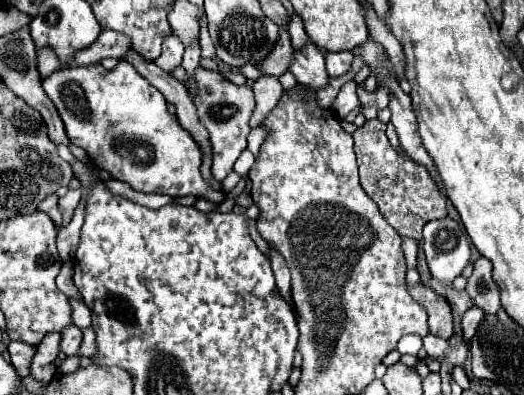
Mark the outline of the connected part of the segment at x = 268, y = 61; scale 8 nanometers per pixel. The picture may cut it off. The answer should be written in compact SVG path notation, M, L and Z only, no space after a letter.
M287 27L281 29L281 39L277 41L275 49L265 57L265 61L259 65L259 69L265 73L265 75L283 75L289 71L289 63L293 61L293 45L291 45L291 37L289 37L289 31Z

